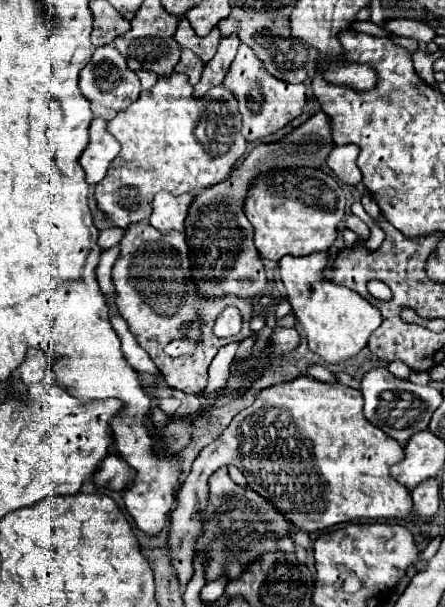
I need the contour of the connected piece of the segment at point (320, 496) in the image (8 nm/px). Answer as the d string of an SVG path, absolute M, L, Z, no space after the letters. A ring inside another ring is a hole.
M299 376L295 380L263 388L257 394L257 400L247 410L239 412L215 442L199 452L191 474L183 482L183 488L177 496L177 508L171 512L167 550L179 586L185 588L193 576L193 550L195 538L203 530L199 514L207 502L207 480L219 466L237 466L247 476L249 486L263 498L271 500L277 510L287 516L287 520L291 520L299 530L315 532L357 518L409 518L411 494L389 474L389 466L397 464L401 458L403 446L365 418L363 396L359 390L337 382L325 384L309 376Z

